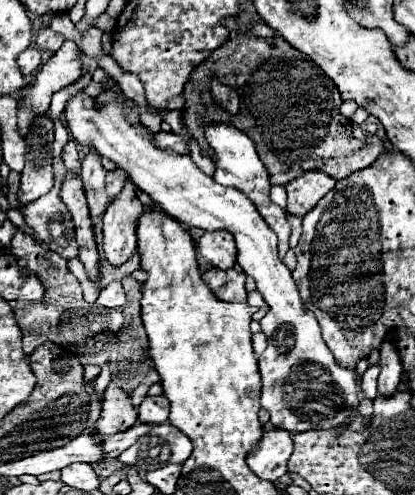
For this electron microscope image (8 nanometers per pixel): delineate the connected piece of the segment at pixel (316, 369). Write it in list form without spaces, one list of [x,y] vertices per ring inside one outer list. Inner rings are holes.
[[[77,93],[65,107],[65,119],[73,139],[85,147],[95,147],[99,155],[115,161],[115,165],[127,171],[131,181],[167,215],[177,217],[189,227],[205,231],[225,229],[233,233],[241,269],[255,279],[257,291],[269,305],[269,313],[261,319],[261,331],[267,335],[267,349],[259,357],[259,373],[263,379],[261,407],[271,413],[271,423],[291,433],[333,429],[343,423],[349,411],[365,397],[359,387],[361,377],[351,369],[335,365],[333,353],[321,337],[315,315],[303,307],[291,271],[277,255],[275,233],[261,219],[253,203],[241,191],[215,183],[191,161],[189,155],[175,155],[171,151],[157,149],[149,131],[141,125],[129,125],[121,107],[115,103],[97,111],[93,107],[93,97]]]

